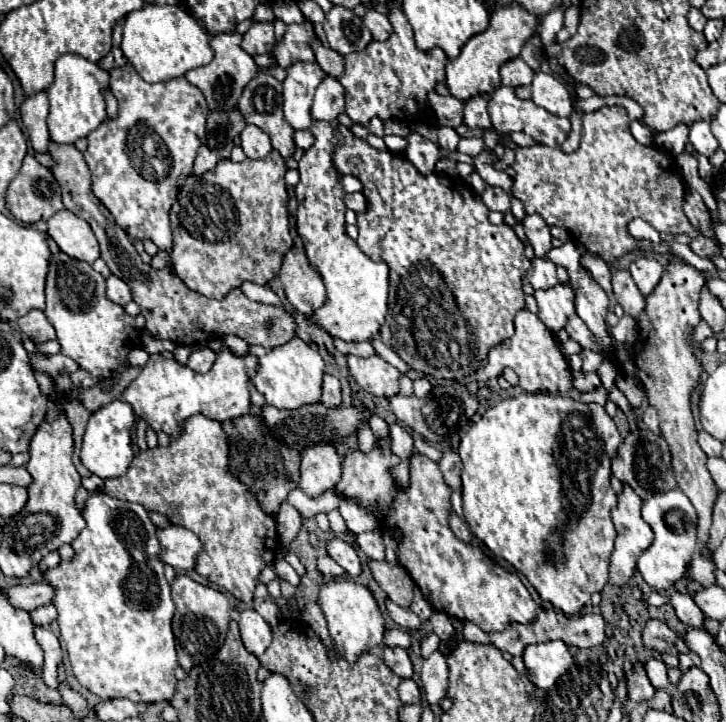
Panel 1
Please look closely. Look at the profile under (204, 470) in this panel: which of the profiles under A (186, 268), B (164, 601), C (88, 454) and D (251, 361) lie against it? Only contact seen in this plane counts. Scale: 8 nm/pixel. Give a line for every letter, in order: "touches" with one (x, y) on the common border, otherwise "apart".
A: apart
B: touches (126, 500)
C: touches (121, 475)
D: touches (193, 415)

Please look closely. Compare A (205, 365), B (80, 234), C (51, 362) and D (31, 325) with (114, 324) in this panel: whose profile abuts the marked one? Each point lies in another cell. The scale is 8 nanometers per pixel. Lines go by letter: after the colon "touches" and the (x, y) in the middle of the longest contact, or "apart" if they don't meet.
A: apart
B: touches (74, 258)
C: touches (71, 358)
D: touches (50, 323)

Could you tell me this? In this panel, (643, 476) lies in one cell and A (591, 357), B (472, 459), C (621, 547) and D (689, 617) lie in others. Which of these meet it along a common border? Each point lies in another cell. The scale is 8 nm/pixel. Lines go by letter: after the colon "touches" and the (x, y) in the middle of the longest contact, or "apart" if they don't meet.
A: apart
B: touches (613, 456)
C: touches (634, 491)
D: apart

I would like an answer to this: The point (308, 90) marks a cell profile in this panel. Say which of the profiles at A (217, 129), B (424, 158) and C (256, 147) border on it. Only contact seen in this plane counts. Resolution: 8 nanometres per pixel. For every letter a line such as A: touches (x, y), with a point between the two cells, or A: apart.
A: apart
B: apart
C: apart

